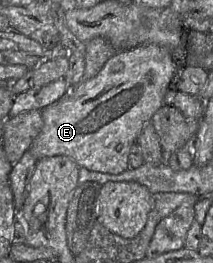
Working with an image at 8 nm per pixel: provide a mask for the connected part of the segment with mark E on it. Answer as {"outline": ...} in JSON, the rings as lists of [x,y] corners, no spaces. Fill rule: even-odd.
{"outline":[[[157,44],[117,51],[94,77],[41,109],[43,126],[28,150],[37,160],[68,156],[91,171],[119,174],[127,170],[130,149],[144,125],[165,105],[165,93],[179,66],[178,58]]]}

